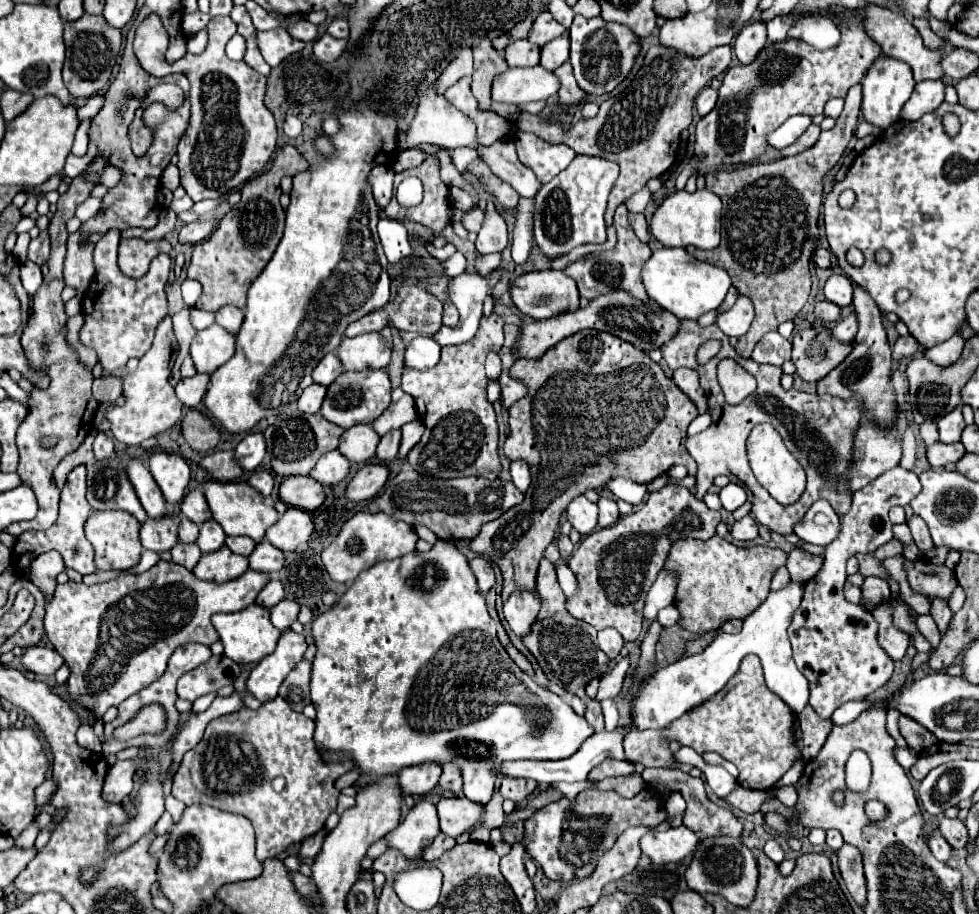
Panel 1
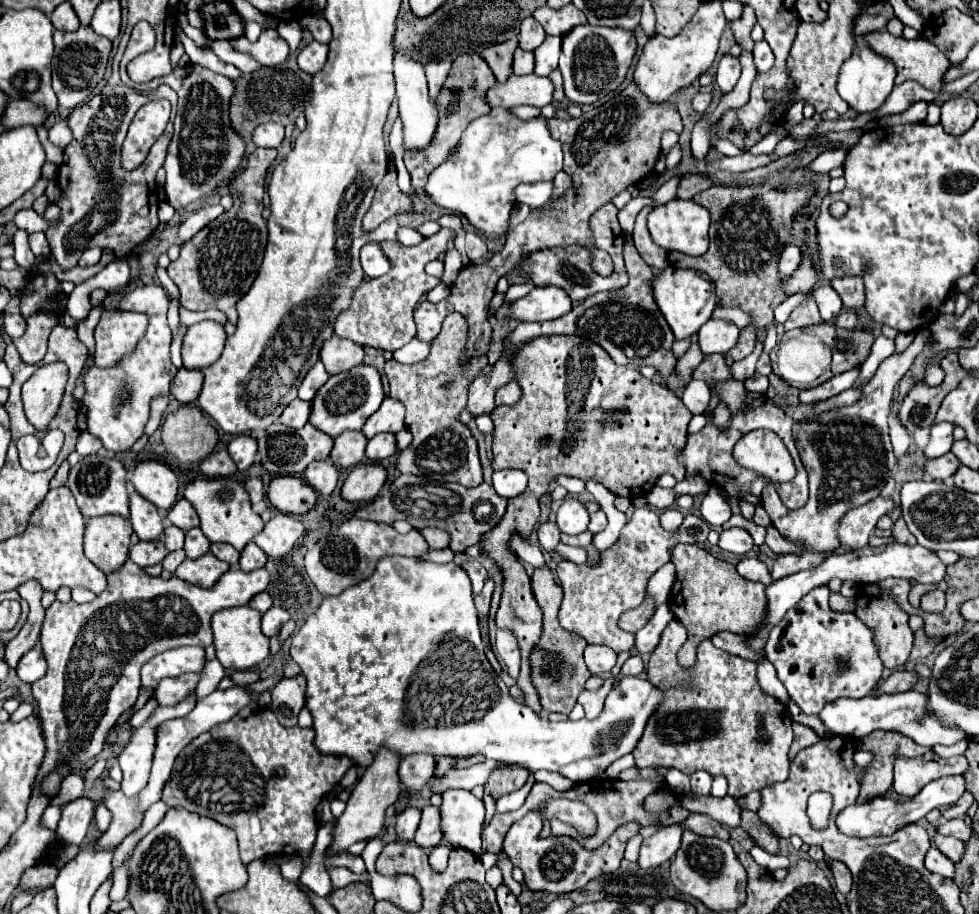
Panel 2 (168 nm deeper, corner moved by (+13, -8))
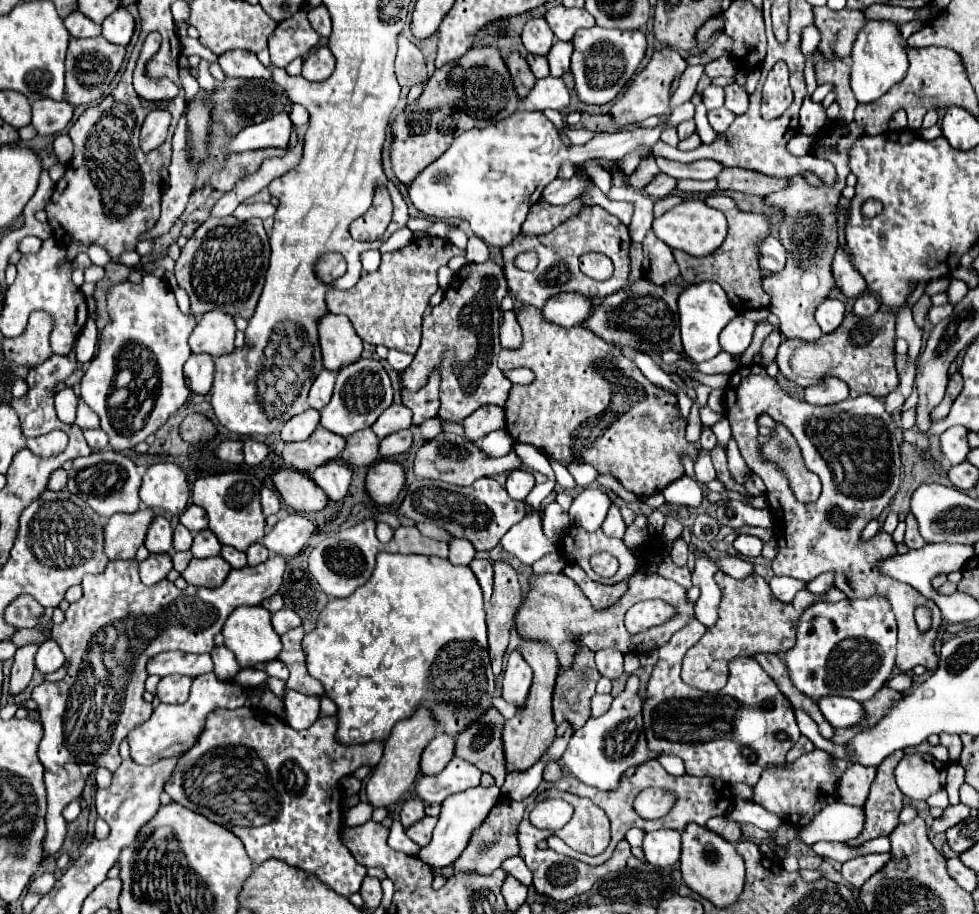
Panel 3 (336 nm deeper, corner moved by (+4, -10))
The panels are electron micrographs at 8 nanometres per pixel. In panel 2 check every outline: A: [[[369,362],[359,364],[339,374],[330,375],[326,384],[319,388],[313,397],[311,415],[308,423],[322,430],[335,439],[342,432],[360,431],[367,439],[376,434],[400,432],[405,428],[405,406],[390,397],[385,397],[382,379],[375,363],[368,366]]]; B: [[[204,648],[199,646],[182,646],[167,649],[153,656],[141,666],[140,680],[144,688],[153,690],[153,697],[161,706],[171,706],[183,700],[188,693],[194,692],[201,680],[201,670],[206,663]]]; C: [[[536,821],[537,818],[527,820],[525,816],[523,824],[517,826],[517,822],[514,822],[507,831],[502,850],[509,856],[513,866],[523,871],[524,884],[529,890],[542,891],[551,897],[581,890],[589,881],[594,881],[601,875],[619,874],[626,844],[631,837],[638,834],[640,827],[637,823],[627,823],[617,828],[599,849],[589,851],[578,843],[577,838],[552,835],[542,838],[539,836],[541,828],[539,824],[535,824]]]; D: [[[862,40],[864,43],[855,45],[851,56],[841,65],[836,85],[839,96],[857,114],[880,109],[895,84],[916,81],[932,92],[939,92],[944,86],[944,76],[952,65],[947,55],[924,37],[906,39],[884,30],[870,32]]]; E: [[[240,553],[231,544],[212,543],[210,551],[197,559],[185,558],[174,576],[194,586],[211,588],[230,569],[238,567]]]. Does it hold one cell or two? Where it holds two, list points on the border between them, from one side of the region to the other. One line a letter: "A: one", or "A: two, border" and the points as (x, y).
A: two, border (384, 396), (378, 408), (364, 422), (360, 431)
B: two, border (199, 673), (190, 671), (178, 676), (163, 677), (153, 690)
C: one
D: two, border (863, 43), (891, 60), (895, 66), (895, 77), (893, 80), (895, 83)
E: two, border (210, 550), (220, 559), (229, 567)

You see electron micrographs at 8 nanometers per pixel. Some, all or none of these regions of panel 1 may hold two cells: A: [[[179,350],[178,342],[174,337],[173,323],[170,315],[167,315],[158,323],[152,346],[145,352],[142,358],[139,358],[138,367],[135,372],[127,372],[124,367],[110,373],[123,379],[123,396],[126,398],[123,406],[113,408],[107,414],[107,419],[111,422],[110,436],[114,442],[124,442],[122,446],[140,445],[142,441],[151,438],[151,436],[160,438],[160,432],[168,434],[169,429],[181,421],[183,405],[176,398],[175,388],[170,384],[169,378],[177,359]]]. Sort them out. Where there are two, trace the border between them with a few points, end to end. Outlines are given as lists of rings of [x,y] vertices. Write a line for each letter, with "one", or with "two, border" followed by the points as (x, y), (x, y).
A: one

